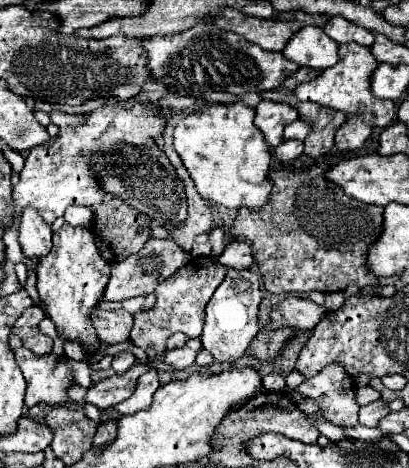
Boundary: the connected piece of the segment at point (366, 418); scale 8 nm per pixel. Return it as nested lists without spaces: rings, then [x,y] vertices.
[[[377,400],[377,402],[371,402],[367,406],[361,406],[359,410],[359,424],[361,426],[377,426],[381,418],[385,418],[389,414],[389,406],[385,400]]]

